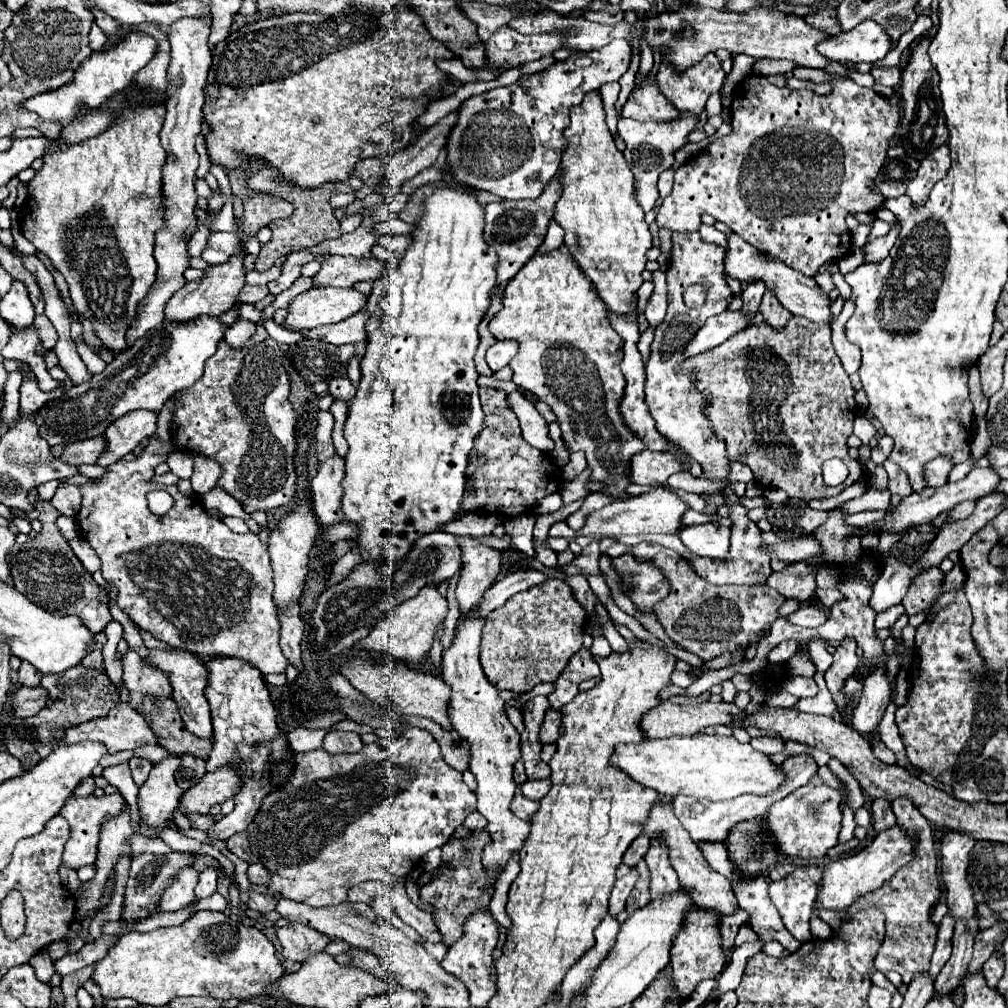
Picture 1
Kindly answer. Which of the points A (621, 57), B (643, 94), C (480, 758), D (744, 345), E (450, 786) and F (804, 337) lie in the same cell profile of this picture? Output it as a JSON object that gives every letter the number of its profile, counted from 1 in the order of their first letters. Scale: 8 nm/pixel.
{"A":1,"B":2,"C":3,"D":4,"E":5,"F":4}

